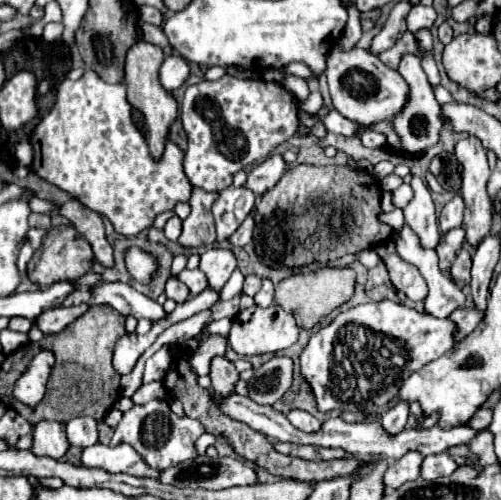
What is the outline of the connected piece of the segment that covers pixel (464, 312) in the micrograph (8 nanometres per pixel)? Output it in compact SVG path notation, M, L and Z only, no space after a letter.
M461 307L461 309L453 311L453 313L449 315L449 319L457 325L457 339L467 337L467 335L479 325L479 321L483 319L483 315L485 315L485 311L481 311L481 309L477 309L477 307L473 307L473 309Z

